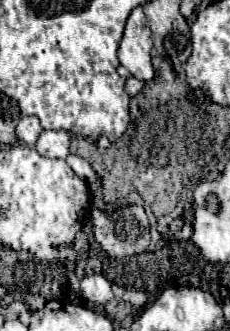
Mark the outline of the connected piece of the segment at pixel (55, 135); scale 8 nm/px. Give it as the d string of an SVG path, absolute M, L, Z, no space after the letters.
M44 130L36 142L36 150L46 158L66 158L70 134L66 130Z

